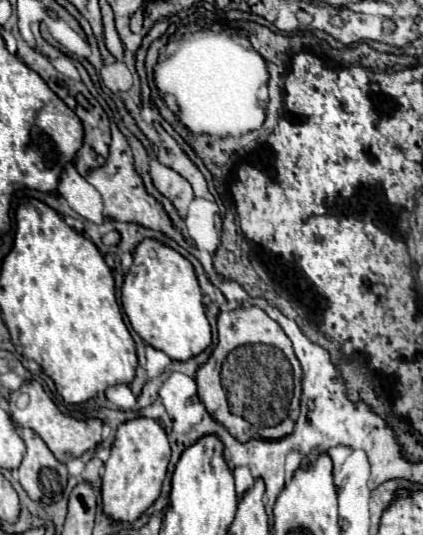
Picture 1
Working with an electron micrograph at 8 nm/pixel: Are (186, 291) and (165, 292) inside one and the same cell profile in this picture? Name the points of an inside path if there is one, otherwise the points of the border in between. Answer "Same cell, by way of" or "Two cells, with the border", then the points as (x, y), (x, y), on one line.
Same cell, by way of (176, 290)

